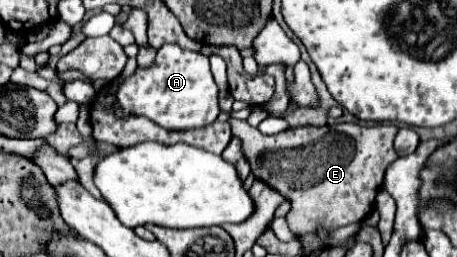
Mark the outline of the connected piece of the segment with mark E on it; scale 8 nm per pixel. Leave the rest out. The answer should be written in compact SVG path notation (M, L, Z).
M229 119L233 135L241 139L243 155L251 165L251 173L259 181L267 181L279 189L291 203L287 223L295 235L305 235L317 227L337 229L361 221L375 207L377 189L383 183L385 169L397 159L393 149L397 125L361 127L355 123L339 123L329 127L297 127L279 135L263 135L247 121Z

